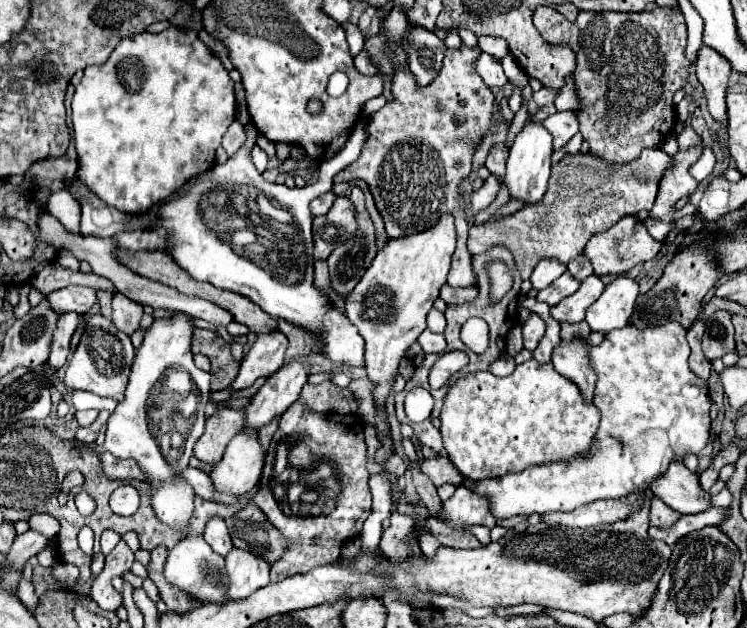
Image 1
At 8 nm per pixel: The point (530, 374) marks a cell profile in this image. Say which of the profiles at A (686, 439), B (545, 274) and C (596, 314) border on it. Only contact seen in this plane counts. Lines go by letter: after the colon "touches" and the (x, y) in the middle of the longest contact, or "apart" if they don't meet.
A: touches (556, 461)
B: apart
C: apart

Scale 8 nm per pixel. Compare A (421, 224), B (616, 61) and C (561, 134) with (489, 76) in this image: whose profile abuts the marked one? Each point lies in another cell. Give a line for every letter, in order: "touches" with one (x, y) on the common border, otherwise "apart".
A: touches (479, 74)
B: apart
C: apart

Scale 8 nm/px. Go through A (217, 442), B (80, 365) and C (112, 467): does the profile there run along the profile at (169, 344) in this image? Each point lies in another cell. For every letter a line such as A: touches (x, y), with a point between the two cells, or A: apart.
A: touches (201, 435)
B: touches (128, 376)
C: touches (131, 459)

